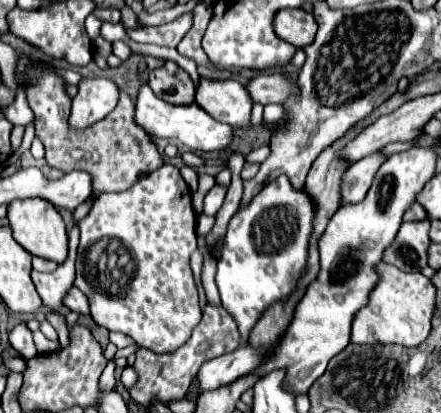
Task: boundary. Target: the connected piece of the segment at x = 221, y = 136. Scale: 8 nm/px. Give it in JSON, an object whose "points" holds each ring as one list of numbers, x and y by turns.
{"points":[[144,84,140,88,138,100,136,100,136,122,152,136,158,138,178,138,184,146,188,146,190,150,202,150,202,152,218,152,218,150,236,150,238,144,238,136,234,134,234,130,218,120,214,120,206,110,202,110,196,102,190,106,174,106,168,104,160,98,156,98,156,94,150,90,148,84]]}

